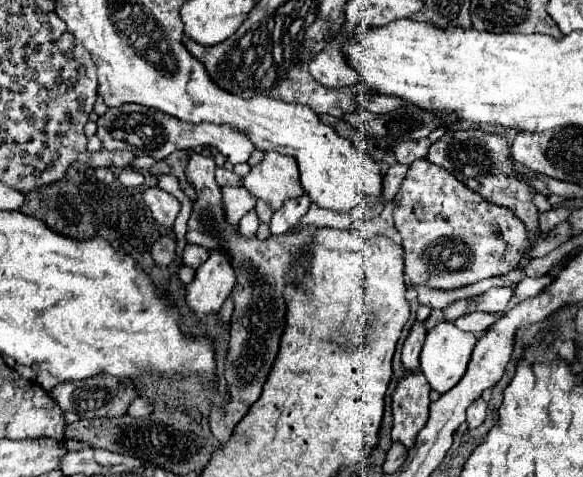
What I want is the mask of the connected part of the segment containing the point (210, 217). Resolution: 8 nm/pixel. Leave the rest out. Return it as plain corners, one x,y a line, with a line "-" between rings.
193,152
187,164
187,178
197,192
197,200
193,204
191,218
187,222
187,242
199,244
209,252
219,250
229,256
231,266
235,270
237,282
231,292
235,302
229,326
229,350
225,356
225,380
229,402
225,406
213,406
209,414
209,428
219,442
229,440
235,424
247,414
251,404
261,396
263,384
273,368
273,362
279,352
279,342
285,332
285,314
287,304
283,290
287,286
301,284
305,274
311,268
309,244
313,242
319,226
305,226
299,230
289,230
283,236
271,236
267,240
259,240
257,236
245,238
239,234
235,226
229,226
225,218
225,208
221,200
221,186
215,182
215,160
203,154

